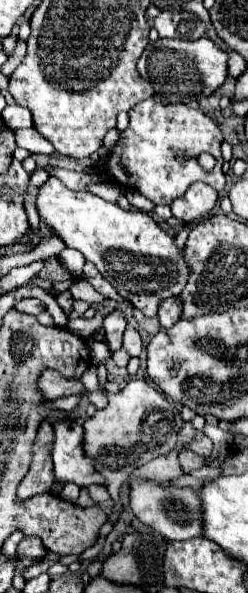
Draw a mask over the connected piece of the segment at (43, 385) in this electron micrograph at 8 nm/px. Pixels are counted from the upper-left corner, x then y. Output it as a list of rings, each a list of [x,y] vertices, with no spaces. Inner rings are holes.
[[[45,369],[39,379],[39,389],[47,399],[59,399],[65,395],[81,395],[85,393],[85,387],[79,379],[67,379],[55,369]]]

